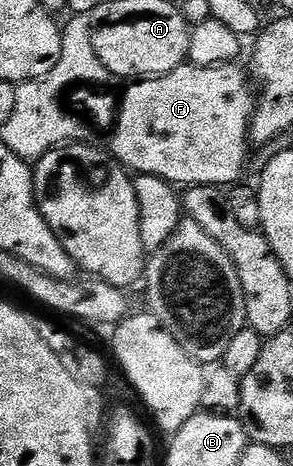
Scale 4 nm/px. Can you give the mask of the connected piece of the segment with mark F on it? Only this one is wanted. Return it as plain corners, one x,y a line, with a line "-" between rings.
185,64
158,78
136,80
125,89
120,134
113,134
110,153
121,166
136,174
149,174
180,188
190,186
231,187
239,183
248,162
252,113
256,110
250,74
240,64
193,66

